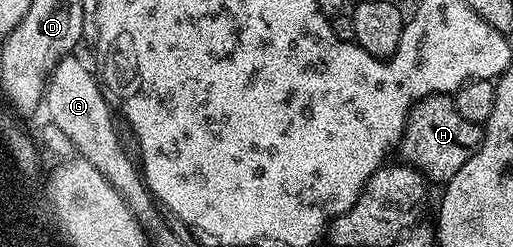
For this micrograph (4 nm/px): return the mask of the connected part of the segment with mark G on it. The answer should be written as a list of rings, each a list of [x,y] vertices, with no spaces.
[[[68,56],[62,59],[49,73],[45,86],[43,110],[49,113],[48,121],[58,126],[70,138],[76,153],[90,162],[121,194],[121,199],[131,208],[133,215],[142,223],[148,224],[153,218],[155,199],[145,185],[138,163],[125,151],[117,126],[113,123],[114,111],[98,79],[77,59]]]

